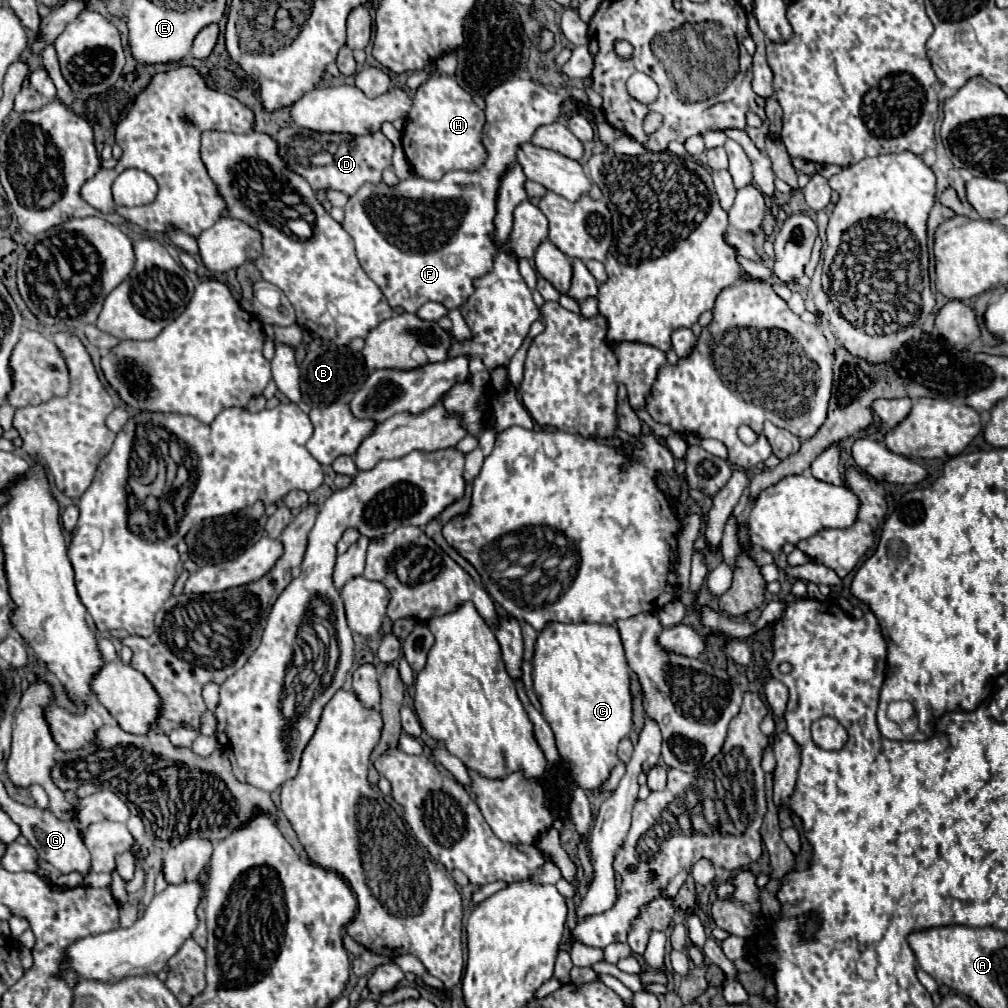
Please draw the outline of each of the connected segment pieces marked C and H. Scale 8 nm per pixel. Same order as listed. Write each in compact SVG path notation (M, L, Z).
M587 622L549 624L535 642L533 688L555 734L559 756L571 764L573 780L585 792L597 790L619 764L619 740L633 728L629 666L617 628Z
M429 78L423 82L413 96L413 108L403 130L403 148L413 172L427 180L441 180L451 170L479 170L487 158L481 144L483 124L483 110L455 78Z

